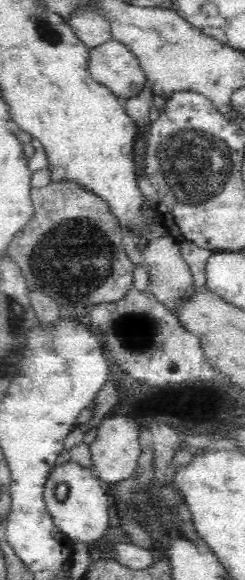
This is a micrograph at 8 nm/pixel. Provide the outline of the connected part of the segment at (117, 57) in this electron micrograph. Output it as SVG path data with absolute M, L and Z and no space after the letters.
M115 39L90 50L88 69L95 82L106 86L117 98L135 98L145 87L145 72L127 45Z

